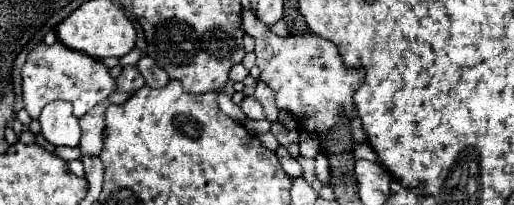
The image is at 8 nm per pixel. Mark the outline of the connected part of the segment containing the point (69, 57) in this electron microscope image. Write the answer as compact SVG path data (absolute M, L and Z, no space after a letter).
M39 43L27 57L23 67L23 101L25 111L37 119L43 107L51 101L63 99L73 105L73 115L83 117L89 109L93 109L99 101L107 99L115 91L115 79L109 75L109 67L105 67L99 59L93 59L85 53L73 51L63 43L45 45Z

